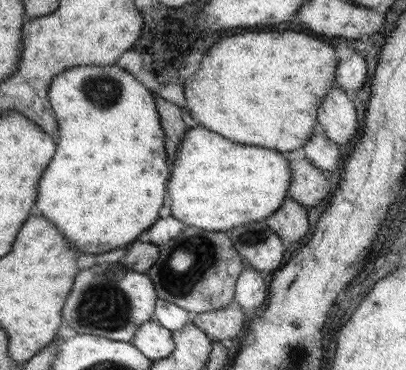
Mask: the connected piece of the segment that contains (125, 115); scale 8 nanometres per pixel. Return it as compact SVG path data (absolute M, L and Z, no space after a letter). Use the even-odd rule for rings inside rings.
M115 63L107 66L83 65L71 67L71 69L61 72L53 78L47 97L53 111L55 111L55 115L57 115L59 137L53 137L57 153L51 159L51 163L47 165L45 173L41 175L39 191L37 191L37 205L35 207L39 209L39 213L43 217L47 217L51 223L55 223L55 227L61 231L61 235L65 235L65 239L69 243L73 243L83 253L95 253L97 255L97 253L105 253L127 247L129 243L133 243L143 231L147 231L159 219L159 209L165 203L165 189L167 189L169 167L167 167L167 157L165 157L165 135L157 111L157 105L155 105L154 93L145 87L133 73L125 71L123 67L119 67Z

